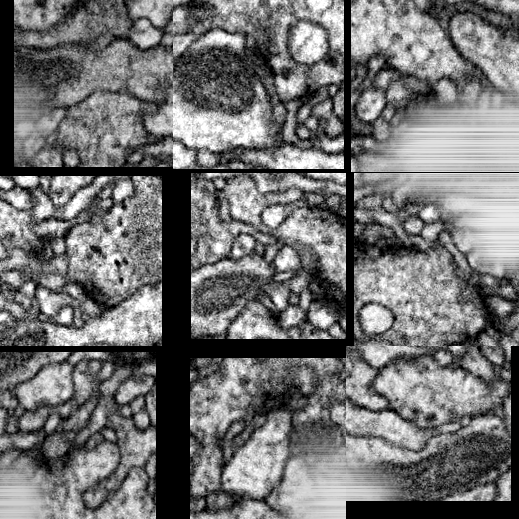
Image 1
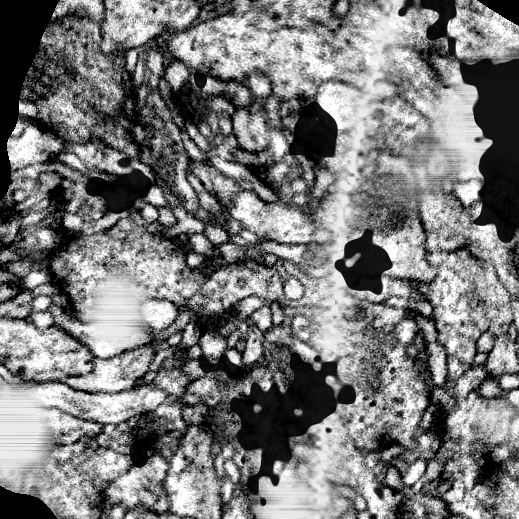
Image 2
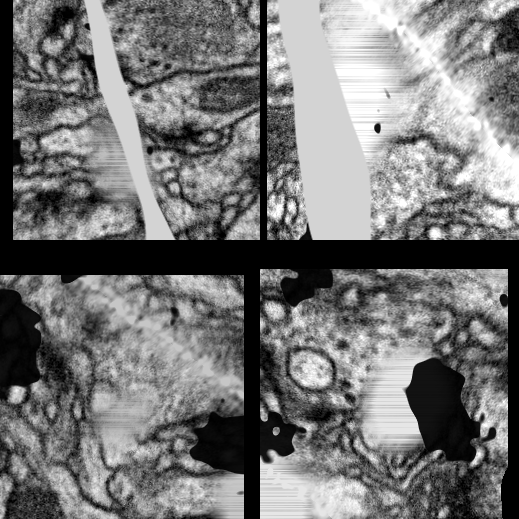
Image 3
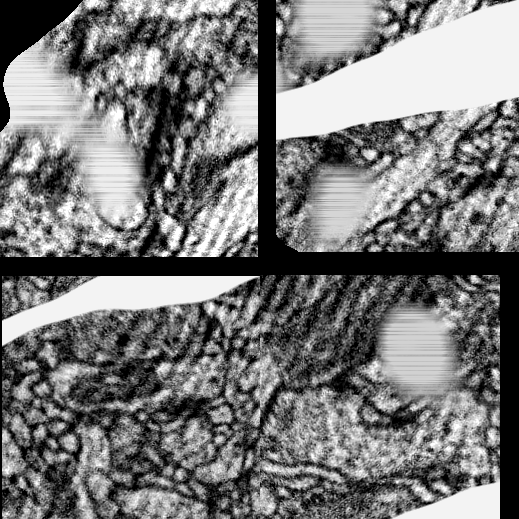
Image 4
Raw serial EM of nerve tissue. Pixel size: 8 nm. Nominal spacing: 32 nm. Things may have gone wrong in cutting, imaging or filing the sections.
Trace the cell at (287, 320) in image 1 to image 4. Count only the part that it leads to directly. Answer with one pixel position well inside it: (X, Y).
(68, 442)

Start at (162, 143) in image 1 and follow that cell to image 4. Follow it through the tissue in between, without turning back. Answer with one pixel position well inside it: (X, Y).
(266, 497)

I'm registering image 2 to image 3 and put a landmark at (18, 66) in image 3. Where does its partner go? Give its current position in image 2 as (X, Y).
(443, 486)

